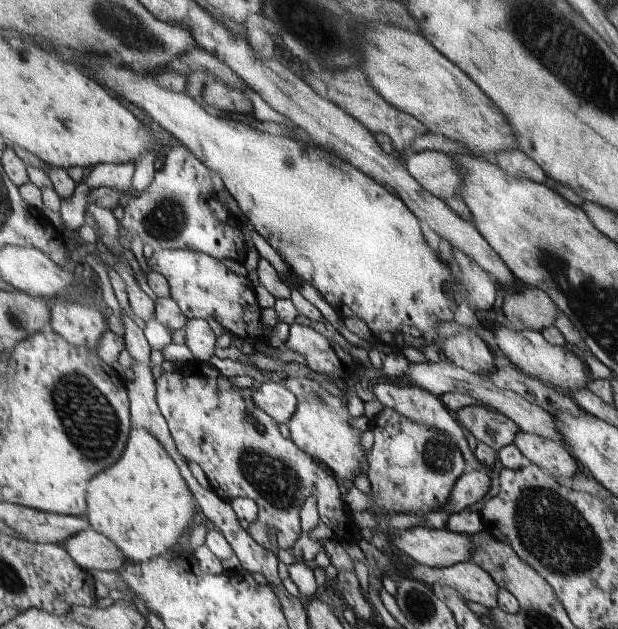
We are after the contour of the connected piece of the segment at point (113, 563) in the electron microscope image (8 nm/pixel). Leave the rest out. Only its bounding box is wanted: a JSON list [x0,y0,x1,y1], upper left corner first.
[63,530,131,572]

